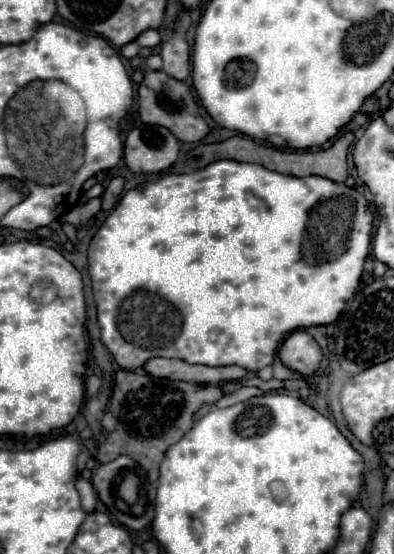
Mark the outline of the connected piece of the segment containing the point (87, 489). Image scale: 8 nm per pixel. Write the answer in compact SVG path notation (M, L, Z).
M78 478L78 480L76 480L76 488L78 488L78 492L80 492L84 512L92 512L92 510L96 508L96 502L98 502L98 496L96 496L92 484L90 484L88 480L84 480L84 478Z

